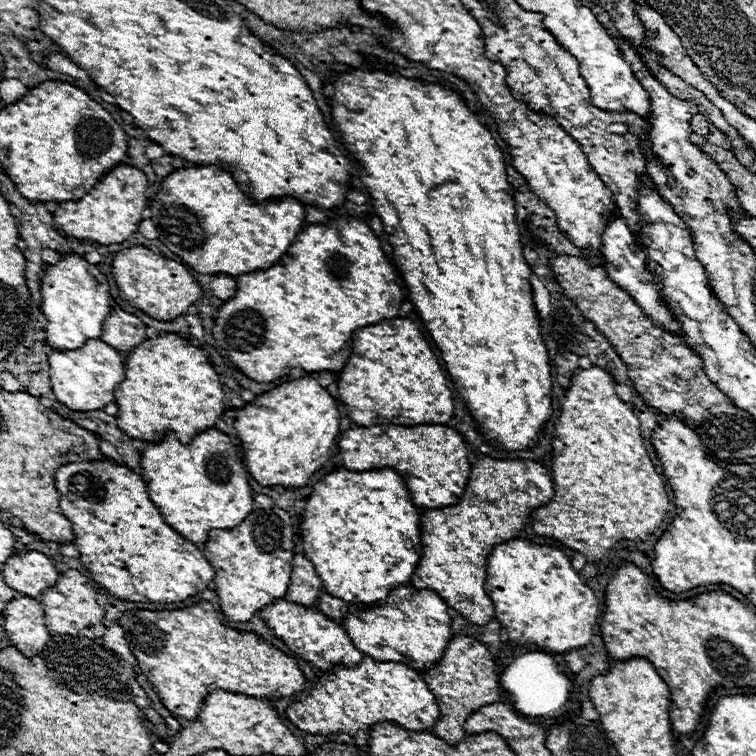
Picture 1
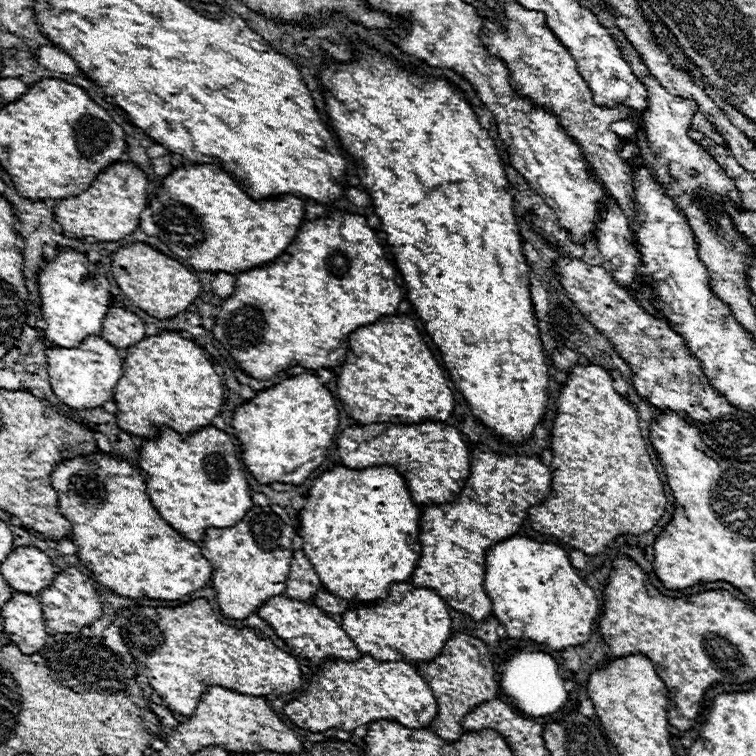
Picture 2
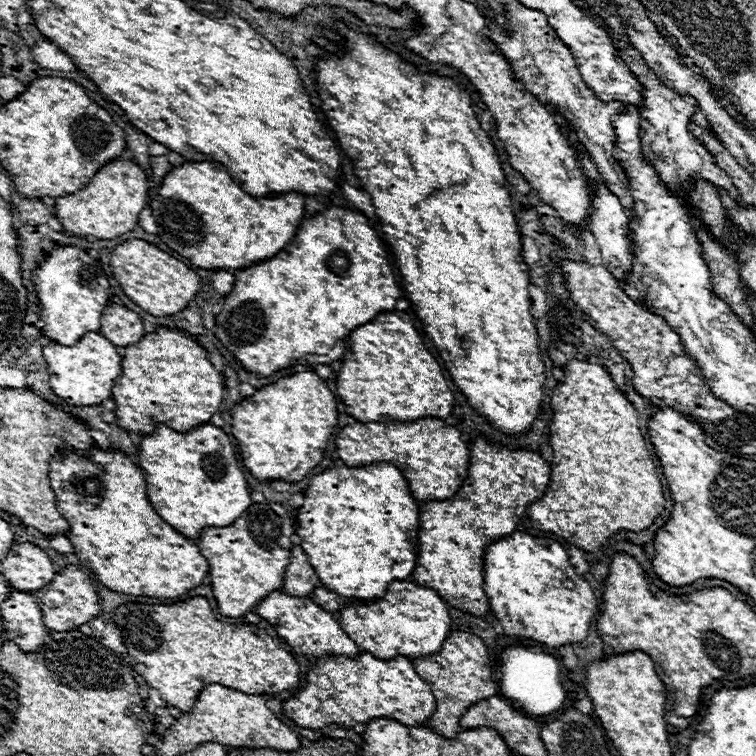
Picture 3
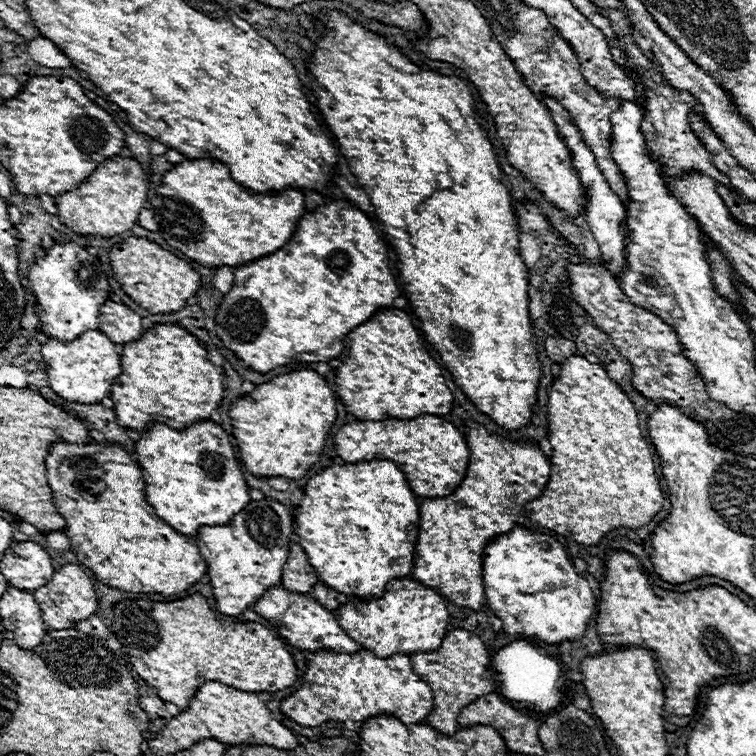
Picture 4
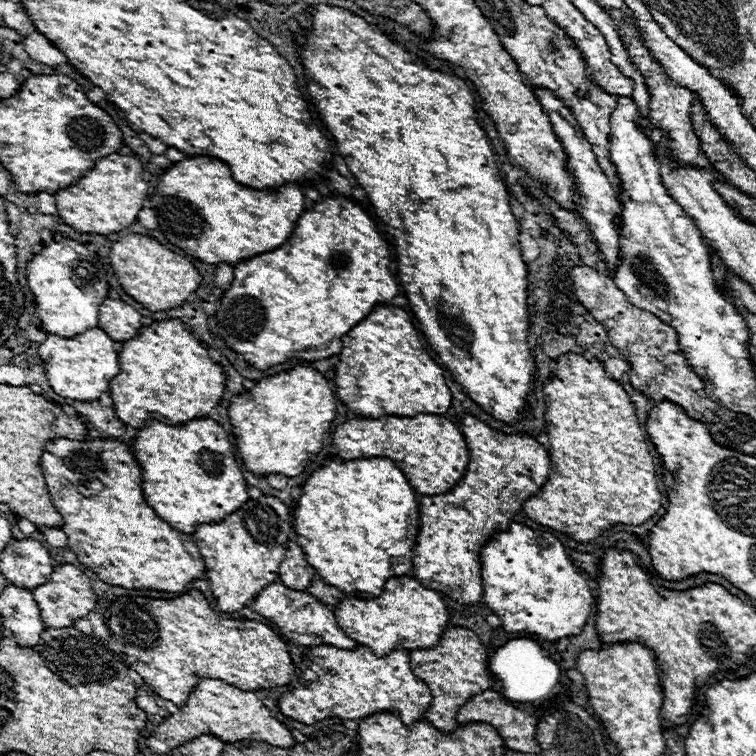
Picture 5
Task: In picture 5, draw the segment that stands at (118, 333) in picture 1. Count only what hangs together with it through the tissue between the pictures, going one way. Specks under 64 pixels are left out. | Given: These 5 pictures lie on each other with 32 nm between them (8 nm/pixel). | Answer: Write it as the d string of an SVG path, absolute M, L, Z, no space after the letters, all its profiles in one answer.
M106 298L98 314L98 326L116 342L124 342L136 336L136 332L142 326L140 320L142 316L132 306L114 298Z

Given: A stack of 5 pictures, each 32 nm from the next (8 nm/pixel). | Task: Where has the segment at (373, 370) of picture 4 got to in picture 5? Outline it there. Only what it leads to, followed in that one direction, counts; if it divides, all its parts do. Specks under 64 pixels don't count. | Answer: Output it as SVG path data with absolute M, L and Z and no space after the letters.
M378 304L344 338L338 354L336 378L338 398L356 414L380 418L382 414L416 416L446 414L452 394L442 376L442 368L426 352L410 314L392 304Z

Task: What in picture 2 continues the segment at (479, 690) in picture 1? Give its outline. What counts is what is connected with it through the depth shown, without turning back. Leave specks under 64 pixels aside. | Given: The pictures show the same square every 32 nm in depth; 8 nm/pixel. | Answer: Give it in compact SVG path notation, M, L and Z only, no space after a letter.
M454 632L452 638L446 640L440 656L422 662L416 666L416 672L430 684L430 690L438 702L438 714L430 724L430 730L436 732L444 740L458 740L462 730L462 718L468 714L470 708L496 698L500 692L498 682L494 680L494 664L486 644L474 636Z

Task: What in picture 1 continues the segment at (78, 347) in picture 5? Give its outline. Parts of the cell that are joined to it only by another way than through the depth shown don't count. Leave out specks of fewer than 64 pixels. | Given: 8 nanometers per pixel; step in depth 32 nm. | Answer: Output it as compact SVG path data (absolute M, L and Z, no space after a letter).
M100 338L86 340L86 344L78 350L52 350L48 354L48 364L50 364L48 374L50 374L52 390L54 390L56 398L62 404L66 404L70 410L100 410L108 402L114 402L114 390L124 378L124 360L126 358L118 350L114 350L110 344L102 342Z

